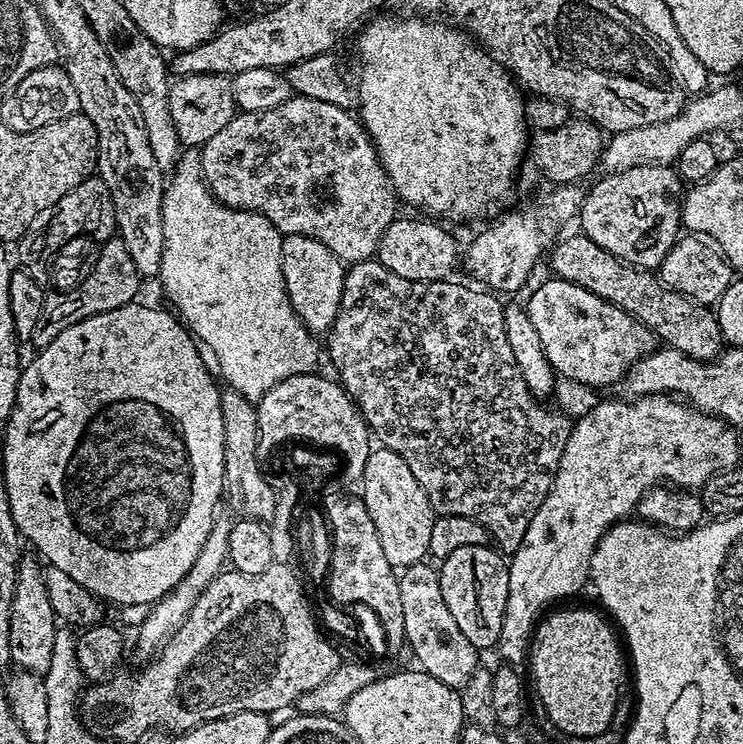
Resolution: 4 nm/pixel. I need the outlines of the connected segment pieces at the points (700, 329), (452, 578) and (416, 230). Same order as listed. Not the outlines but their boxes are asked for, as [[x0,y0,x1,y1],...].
[[551,235,726,360],[439,542,510,650],[378,218,462,280]]

